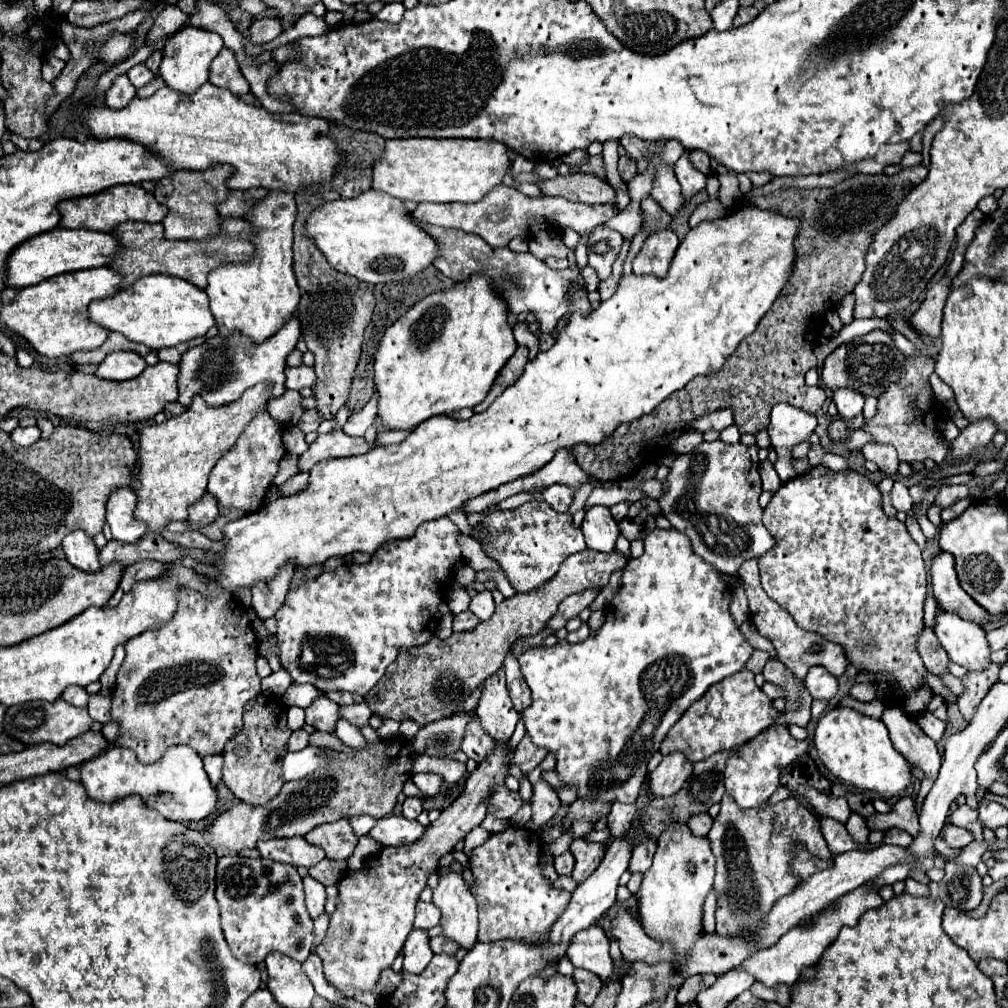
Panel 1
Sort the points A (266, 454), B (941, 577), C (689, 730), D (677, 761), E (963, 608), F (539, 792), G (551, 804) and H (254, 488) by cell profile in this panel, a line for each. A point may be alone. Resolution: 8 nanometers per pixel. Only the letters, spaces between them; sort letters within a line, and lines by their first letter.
A H
B E
C
D
F G

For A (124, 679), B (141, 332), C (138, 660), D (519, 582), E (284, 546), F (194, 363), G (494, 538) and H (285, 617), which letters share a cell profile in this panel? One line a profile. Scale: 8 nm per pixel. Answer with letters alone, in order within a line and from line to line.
A C
B
D G
E
F
H

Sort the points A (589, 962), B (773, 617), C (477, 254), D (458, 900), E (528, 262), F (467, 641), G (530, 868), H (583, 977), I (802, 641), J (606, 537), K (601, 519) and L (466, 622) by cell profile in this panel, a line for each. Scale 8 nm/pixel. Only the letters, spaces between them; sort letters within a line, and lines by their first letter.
A
B I
C E
D
F
G
H
J K
L

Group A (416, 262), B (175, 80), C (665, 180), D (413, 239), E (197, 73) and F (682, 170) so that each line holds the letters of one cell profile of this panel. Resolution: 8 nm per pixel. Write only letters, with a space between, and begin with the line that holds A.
A D
B E
C
F

